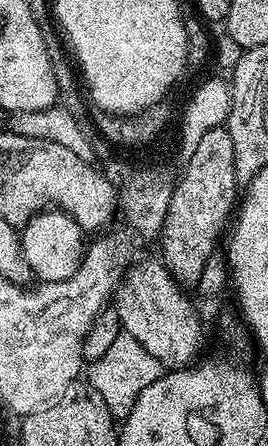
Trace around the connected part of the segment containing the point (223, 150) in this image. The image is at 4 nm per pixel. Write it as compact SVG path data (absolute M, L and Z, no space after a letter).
M209 128L185 163L186 169L182 177L177 177L162 223L160 260L178 284L194 286L201 278L209 256L219 247L224 229L235 215L236 201L240 196L240 185L233 169L233 142L228 128Z

